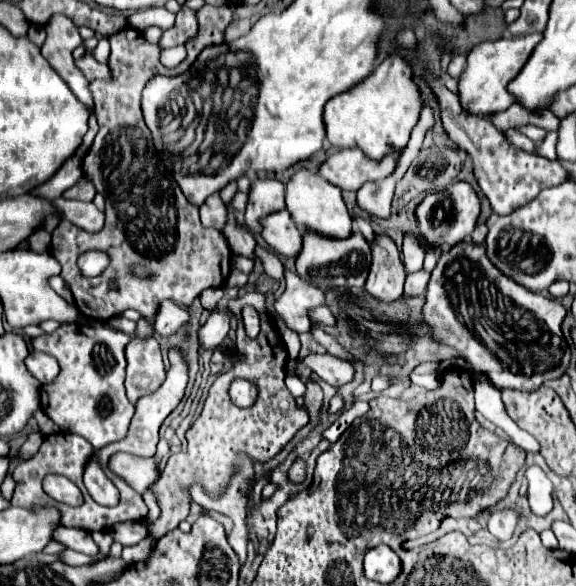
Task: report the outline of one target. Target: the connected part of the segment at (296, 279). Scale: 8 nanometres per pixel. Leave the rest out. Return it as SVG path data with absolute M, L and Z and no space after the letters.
M284 268L286 290L280 298L276 298L276 312L284 318L284 322L300 332L310 332L310 310L318 306L326 306L324 290L302 280L298 274Z

